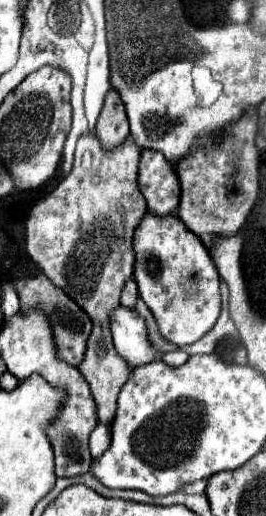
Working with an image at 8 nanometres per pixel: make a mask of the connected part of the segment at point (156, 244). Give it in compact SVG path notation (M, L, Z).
M146 213L134 231L132 249L136 255L134 279L138 283L140 297L144 299L148 309L154 313L154 319L158 323L162 337L172 341L174 345L188 345L188 343L198 341L204 333L208 333L220 315L220 289L218 289L220 277L200 237L194 235L174 215L156 217L154 213Z

